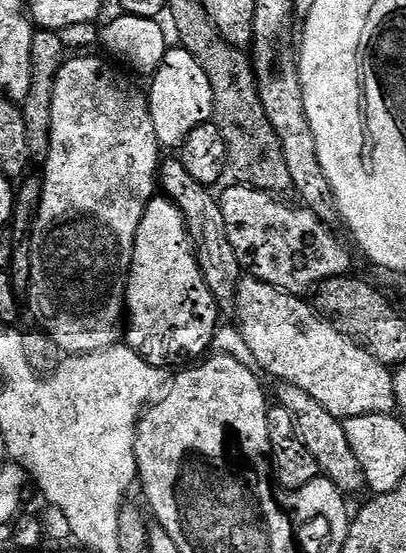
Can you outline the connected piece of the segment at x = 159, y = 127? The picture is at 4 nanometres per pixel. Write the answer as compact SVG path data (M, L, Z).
M181 48L167 49L160 68L149 82L148 101L152 112L152 128L156 128L159 147L181 148L184 140L188 140L188 132L192 132L192 128L200 128L200 124L213 119L212 84L208 84L208 76L204 76L204 68L196 64L196 56L192 56L192 52Z

